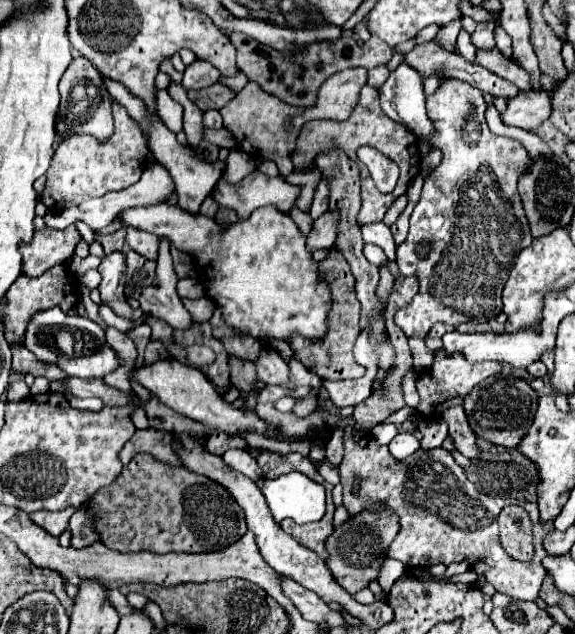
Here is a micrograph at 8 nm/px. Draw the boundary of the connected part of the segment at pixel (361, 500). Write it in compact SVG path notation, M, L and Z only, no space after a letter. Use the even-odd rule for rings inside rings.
M262 388L258 398L258 416L268 418L270 426L276 426L280 434L308 434L310 430L326 430L332 434L336 424L344 424L344 458L340 462L340 478L343 486L343 505L350 514L362 512L368 500L386 502L400 516L400 532L398 538L390 546L390 558L400 560L406 568L426 568L434 564L450 564L470 560L470 568L478 574L484 574L486 580L502 594L508 594L518 600L536 602L540 596L540 586L546 578L546 570L542 560L548 556L543 540L548 534L556 531L554 525L538 524L537 503L527 503L526 510L534 522L534 548L536 556L532 562L518 562L504 551L499 541L498 514L502 510L502 500L494 500L488 494L482 494L468 478L462 466L456 464L454 456L444 448L422 450L418 448L406 460L396 460L390 456L386 446L380 446L372 434L362 436L358 442L354 440L356 420L352 416L332 414L328 410L316 408L310 416L298 418L294 414L282 414L274 408L276 392ZM356 476L360 478L358 494L354 492Z

